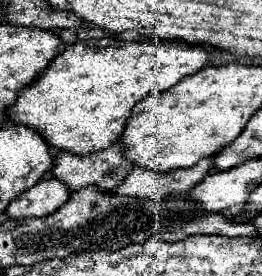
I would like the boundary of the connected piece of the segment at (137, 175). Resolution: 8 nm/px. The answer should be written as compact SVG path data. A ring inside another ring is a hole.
M214 155L188 169L174 169L166 173L134 167L124 179L124 183L118 185L112 193L128 197L148 197L152 201L160 201L170 193L192 191L212 171L212 165L214 165Z

